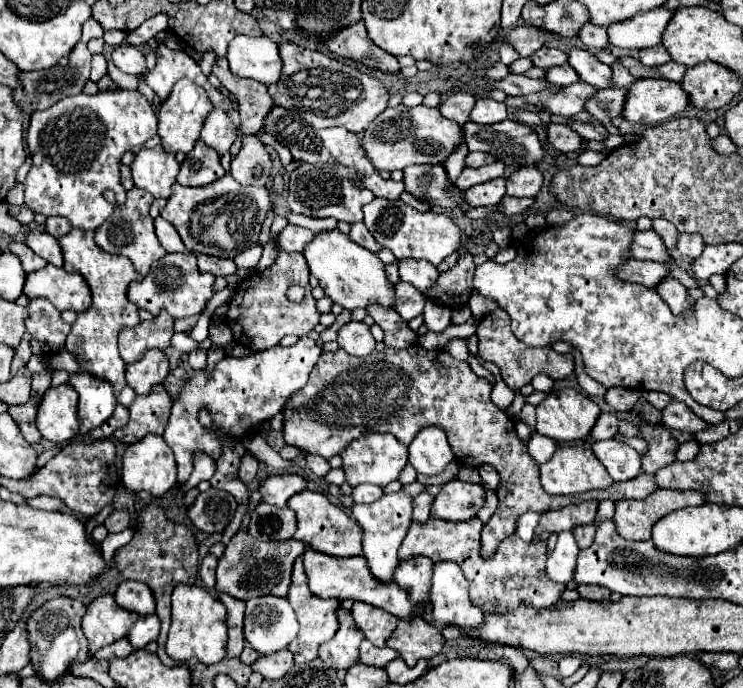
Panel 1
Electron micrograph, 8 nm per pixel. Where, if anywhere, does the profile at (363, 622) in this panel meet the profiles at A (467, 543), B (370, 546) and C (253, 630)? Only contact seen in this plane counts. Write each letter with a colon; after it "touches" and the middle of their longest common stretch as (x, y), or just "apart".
A: apart
B: apart
C: apart

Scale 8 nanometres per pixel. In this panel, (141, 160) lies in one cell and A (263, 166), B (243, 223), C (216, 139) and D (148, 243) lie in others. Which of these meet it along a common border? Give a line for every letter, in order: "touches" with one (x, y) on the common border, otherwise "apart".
A: apart
B: touches (172, 190)
C: apart
D: touches (145, 190)

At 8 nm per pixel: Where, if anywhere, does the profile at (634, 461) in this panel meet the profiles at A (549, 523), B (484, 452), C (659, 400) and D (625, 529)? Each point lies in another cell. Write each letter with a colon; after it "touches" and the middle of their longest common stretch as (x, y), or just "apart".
A: apart
B: touches (629, 480)
C: apart
D: apart

